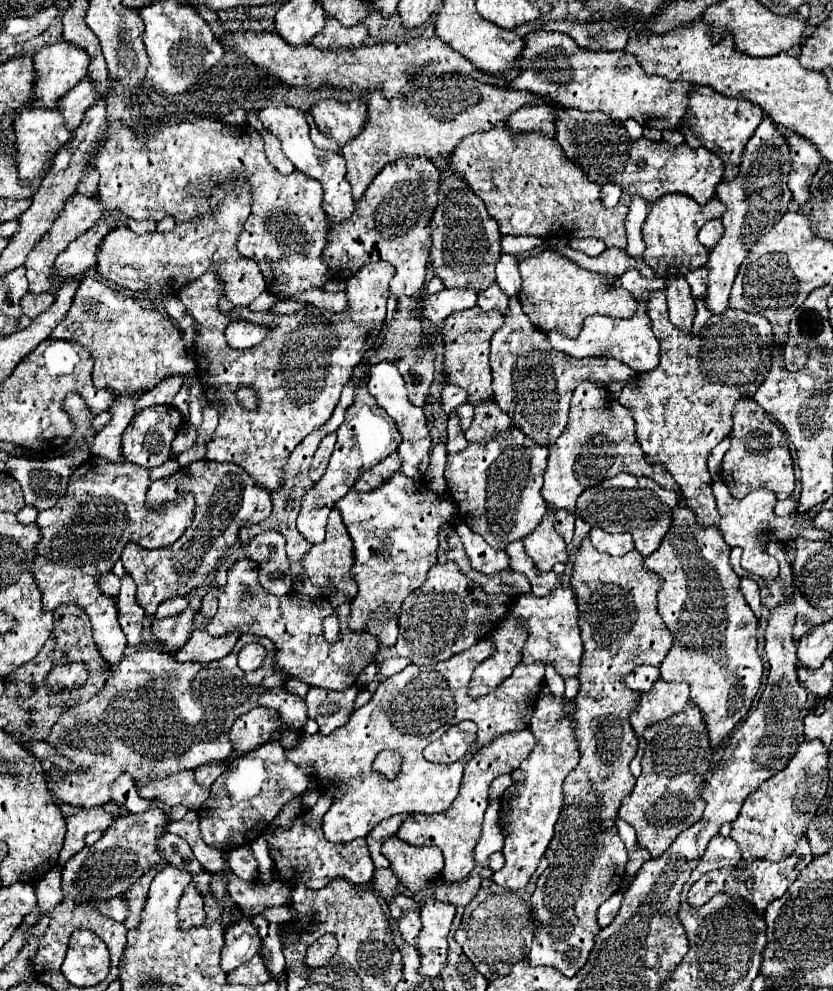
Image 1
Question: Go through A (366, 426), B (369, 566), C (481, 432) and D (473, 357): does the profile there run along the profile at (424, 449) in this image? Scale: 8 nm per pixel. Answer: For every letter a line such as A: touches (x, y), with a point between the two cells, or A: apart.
A: touches (387, 414)
B: touches (409, 477)
C: apart
D: apart

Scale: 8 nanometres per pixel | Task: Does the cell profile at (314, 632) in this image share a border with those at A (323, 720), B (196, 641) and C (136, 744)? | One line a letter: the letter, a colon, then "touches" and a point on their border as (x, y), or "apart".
A: touches (333, 689)
B: touches (221, 635)
C: touches (274, 652)

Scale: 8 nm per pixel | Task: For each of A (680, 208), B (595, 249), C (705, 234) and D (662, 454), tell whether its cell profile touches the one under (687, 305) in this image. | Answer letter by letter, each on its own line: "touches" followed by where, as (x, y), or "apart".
A: touches (674, 277)
B: apart
C: apart
D: touches (669, 315)

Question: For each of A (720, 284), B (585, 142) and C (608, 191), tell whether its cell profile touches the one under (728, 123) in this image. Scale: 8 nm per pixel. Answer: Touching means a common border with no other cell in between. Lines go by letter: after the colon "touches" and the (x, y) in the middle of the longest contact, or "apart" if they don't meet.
A: touches (749, 139)
B: touches (707, 150)
C: apart

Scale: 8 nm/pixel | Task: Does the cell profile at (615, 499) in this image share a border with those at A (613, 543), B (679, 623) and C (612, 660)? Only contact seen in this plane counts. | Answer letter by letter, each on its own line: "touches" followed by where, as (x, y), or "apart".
A: touches (617, 532)
B: touches (667, 530)
C: touches (639, 553)

